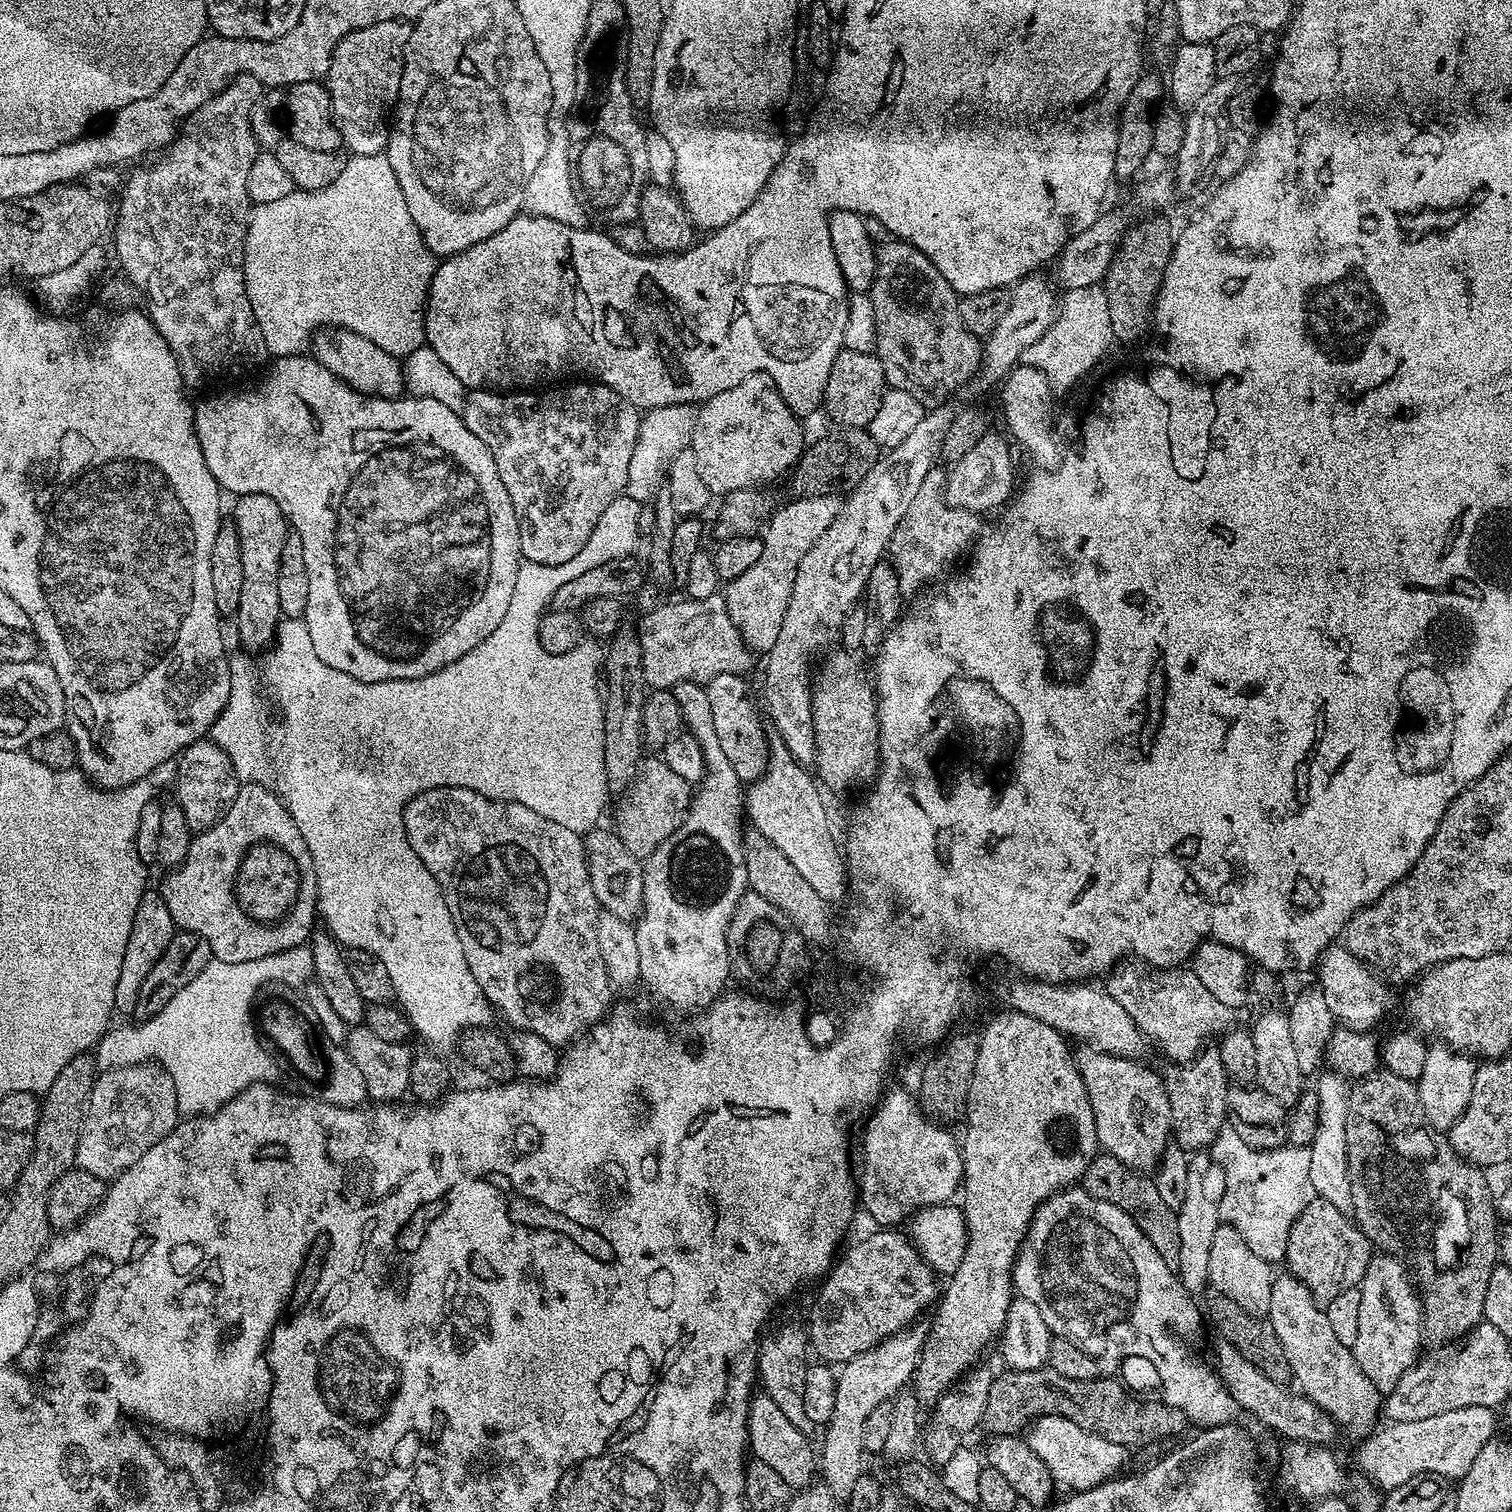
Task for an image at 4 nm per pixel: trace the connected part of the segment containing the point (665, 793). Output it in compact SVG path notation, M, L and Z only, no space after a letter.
M663 758L645 759L642 774L637 775L631 788L619 797L620 805L616 808L614 831L622 838L622 846L626 846L626 850L641 862L647 860L662 842L666 842L666 838L670 838L670 834L674 834L684 813L692 805L693 795L693 785L688 784L686 778L674 774Z

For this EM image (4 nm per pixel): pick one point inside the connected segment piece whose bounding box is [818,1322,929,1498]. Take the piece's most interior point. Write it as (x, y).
(875, 1376)

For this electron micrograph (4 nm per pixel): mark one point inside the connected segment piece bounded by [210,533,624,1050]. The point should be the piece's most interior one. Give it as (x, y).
(507, 720)

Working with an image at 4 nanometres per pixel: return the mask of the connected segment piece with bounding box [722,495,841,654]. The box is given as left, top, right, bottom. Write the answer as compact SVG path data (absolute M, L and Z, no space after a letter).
M835 495L802 496L789 499L789 504L777 512L775 509L762 532L762 556L744 573L727 581L722 595L728 613L734 626L742 634L744 643L753 653L766 654L774 646L774 642L778 642L798 562L802 562L806 550L814 546L814 542L823 534L826 526L830 526L830 522L840 513L841 501L836 499Z

